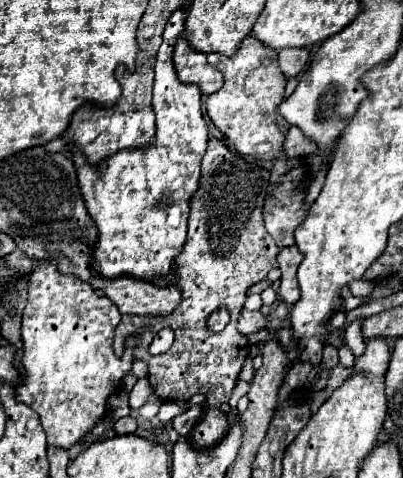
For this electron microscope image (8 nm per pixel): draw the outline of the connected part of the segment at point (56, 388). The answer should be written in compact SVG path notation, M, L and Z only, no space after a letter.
M42 260L42 264L32 270L28 282L28 304L22 316L22 364L26 374L22 376L24 384L16 386L16 398L38 412L48 444L64 450L76 444L106 414L108 396L116 392L120 380L130 372L132 356L124 354L118 358L112 348L114 330L120 324L120 318L122 314L108 298L96 296L94 288L76 276L58 272L58 266L50 264L50 260Z

